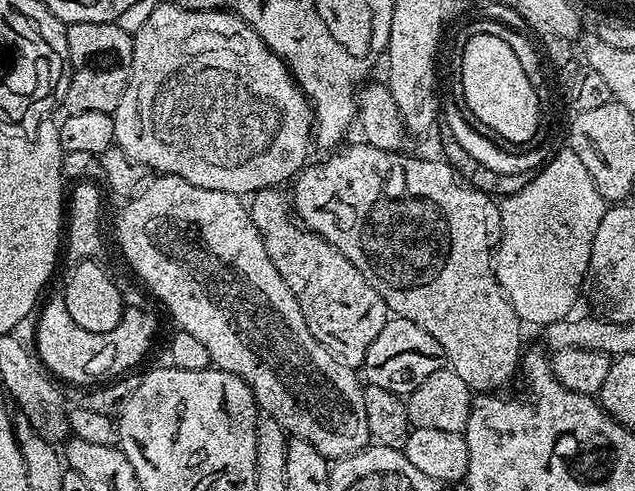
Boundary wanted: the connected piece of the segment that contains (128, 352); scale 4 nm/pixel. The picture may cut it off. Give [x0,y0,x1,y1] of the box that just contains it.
[35,296,157,386]

